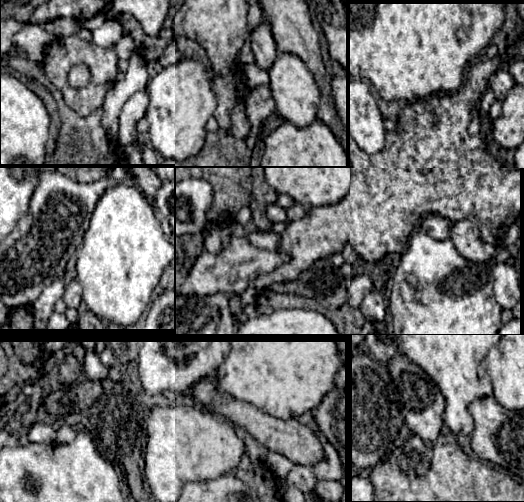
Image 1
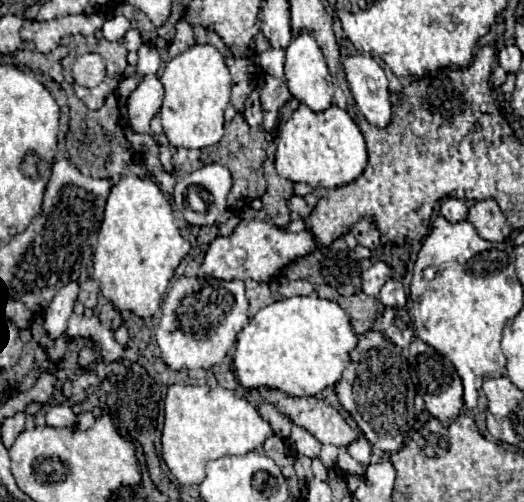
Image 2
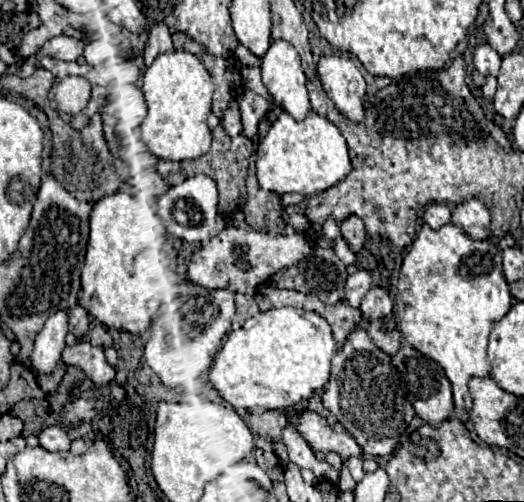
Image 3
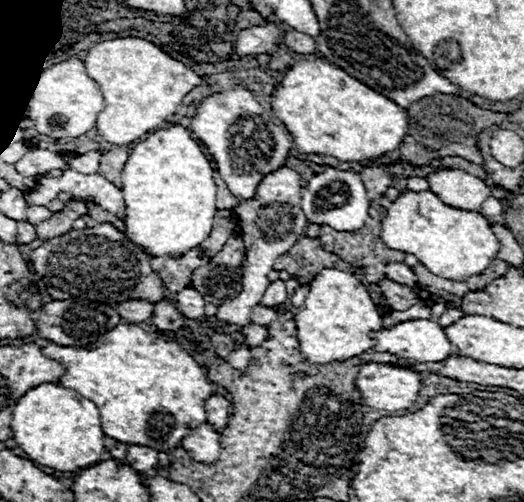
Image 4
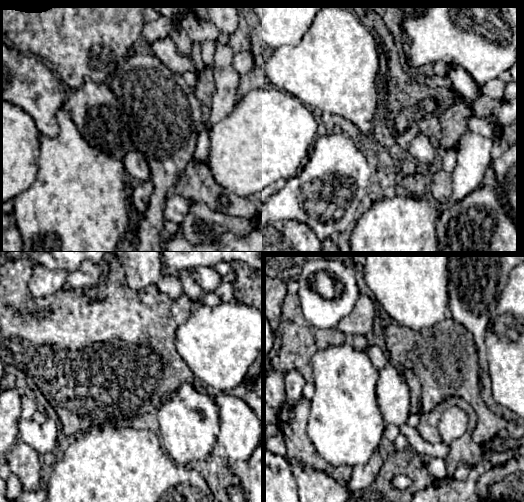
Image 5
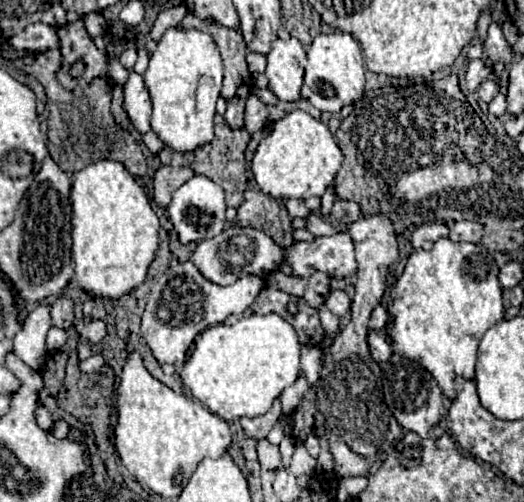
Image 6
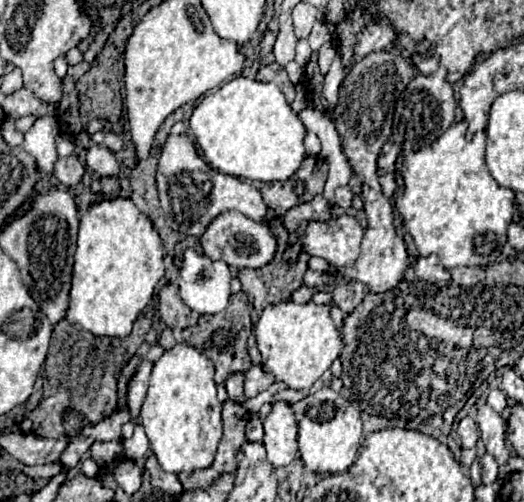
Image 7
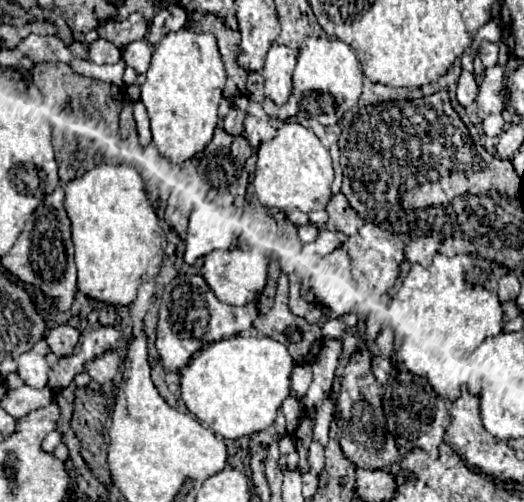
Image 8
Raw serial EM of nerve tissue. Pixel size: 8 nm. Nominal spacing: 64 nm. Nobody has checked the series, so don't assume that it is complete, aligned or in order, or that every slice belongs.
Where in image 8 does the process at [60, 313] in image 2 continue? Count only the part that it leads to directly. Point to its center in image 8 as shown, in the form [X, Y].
[33, 365]

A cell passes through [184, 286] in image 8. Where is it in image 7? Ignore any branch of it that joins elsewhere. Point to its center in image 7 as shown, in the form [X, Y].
[191, 193]

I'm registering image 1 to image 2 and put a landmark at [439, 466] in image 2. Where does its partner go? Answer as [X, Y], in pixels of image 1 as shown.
[421, 482]

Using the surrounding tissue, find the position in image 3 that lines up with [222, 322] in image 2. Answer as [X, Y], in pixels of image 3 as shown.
[209, 333]

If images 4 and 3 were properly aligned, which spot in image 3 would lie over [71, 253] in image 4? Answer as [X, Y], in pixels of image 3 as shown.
[367, 420]

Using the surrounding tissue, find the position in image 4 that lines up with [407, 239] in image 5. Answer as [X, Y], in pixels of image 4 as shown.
[327, 94]

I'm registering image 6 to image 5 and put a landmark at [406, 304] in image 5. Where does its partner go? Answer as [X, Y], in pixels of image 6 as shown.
[118, 192]

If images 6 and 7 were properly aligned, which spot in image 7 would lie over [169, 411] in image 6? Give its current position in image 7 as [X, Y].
[183, 83]

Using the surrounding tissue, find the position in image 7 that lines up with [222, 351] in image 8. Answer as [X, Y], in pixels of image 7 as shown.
[227, 162]

